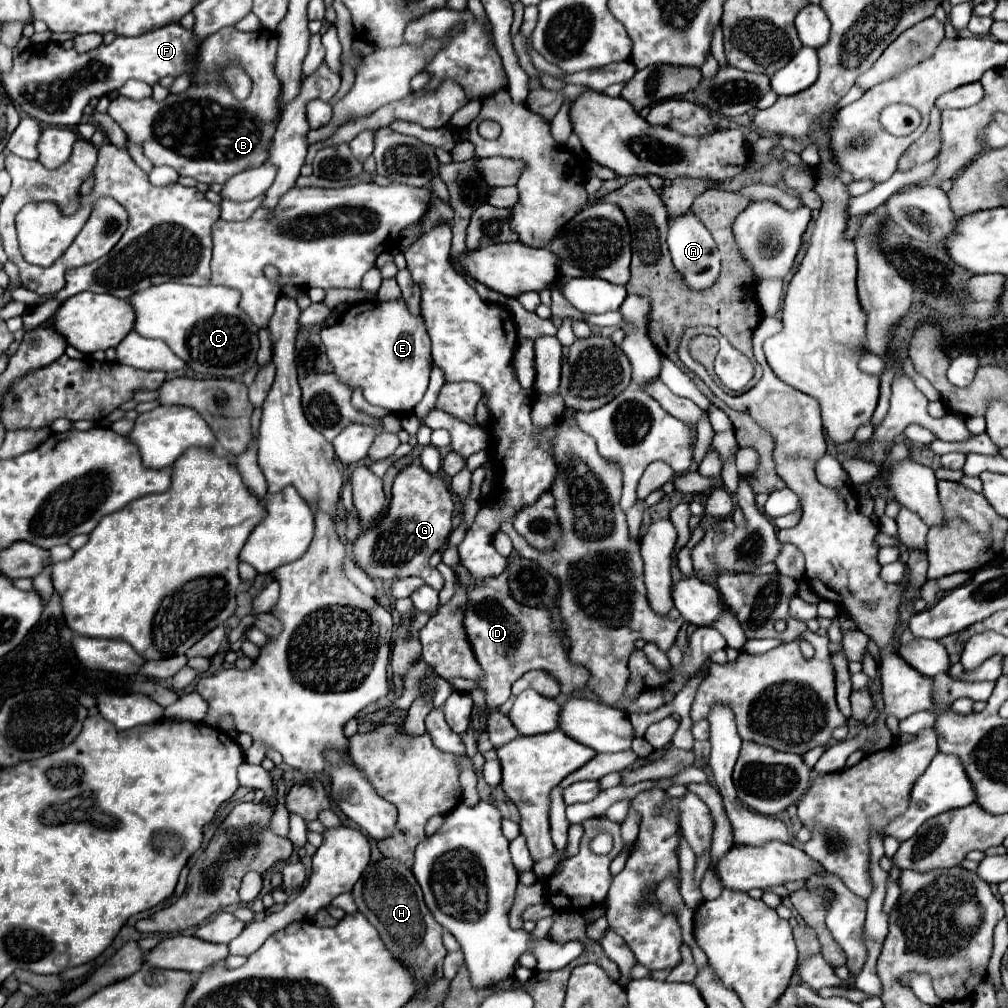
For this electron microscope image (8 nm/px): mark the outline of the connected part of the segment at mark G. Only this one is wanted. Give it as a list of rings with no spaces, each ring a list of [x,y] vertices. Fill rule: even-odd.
[[[409,464],[405,466],[393,480],[393,490],[391,490],[391,502],[387,512],[375,520],[375,524],[367,530],[363,530],[357,540],[353,542],[353,558],[355,564],[369,576],[375,580],[397,580],[397,578],[407,578],[407,576],[419,576],[423,578],[433,590],[441,590],[443,588],[443,576],[439,574],[439,570],[429,566],[429,558],[433,552],[441,550],[449,538],[453,530],[453,492],[449,488],[449,484],[437,476],[427,472],[423,466],[419,464]]]

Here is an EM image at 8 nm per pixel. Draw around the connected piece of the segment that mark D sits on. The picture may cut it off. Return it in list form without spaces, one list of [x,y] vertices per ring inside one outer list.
[[[461,568],[461,584],[465,584],[469,592],[469,610],[465,614],[467,634],[469,634],[473,652],[485,672],[485,678],[479,682],[471,682],[463,678],[449,680],[455,686],[455,690],[471,692],[475,686],[481,686],[485,688],[485,694],[487,694],[487,706],[499,708],[511,696],[513,682],[529,670],[551,672],[561,684],[561,692],[567,696],[587,686],[585,680],[589,680],[589,672],[585,672],[583,668],[577,668],[577,664],[573,664],[567,658],[567,652],[563,650],[559,636],[553,632],[551,614],[545,608],[529,608],[529,606],[517,604],[509,596],[507,570],[499,578],[485,580],[485,584],[477,584],[477,588],[473,588],[473,584],[469,584],[469,572]]]

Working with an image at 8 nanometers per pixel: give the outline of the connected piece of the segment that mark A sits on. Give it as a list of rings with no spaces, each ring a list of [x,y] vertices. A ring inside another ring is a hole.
[[[693,212],[669,218],[667,244],[669,244],[669,252],[673,256],[675,268],[685,276],[689,286],[693,286],[695,290],[701,290],[701,288],[709,288],[709,284],[713,284],[713,280],[717,280],[717,276],[719,276],[717,244],[711,238],[709,230],[703,226],[703,222]]]

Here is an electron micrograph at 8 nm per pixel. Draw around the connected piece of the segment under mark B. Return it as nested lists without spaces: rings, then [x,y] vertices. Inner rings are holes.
[[[233,26],[223,28],[221,32],[215,32],[213,36],[207,36],[201,42],[201,66],[195,74],[195,84],[191,84],[181,94],[169,94],[163,102],[155,102],[153,98],[145,98],[141,102],[131,100],[127,96],[119,96],[111,100],[107,114],[125,130],[131,142],[143,146],[145,156],[155,164],[167,164],[173,166],[179,174],[191,176],[197,182],[205,184],[225,184],[231,176],[247,170],[257,168],[265,162],[265,152],[269,150],[269,140],[273,138],[273,128],[277,126],[277,92],[281,92],[281,82],[277,80],[273,72],[277,56],[277,38],[269,30],[259,32],[241,32]],[[227,62],[241,64],[245,72],[249,72],[253,80],[253,90],[247,100],[235,100],[231,92],[221,84],[221,68]]]

